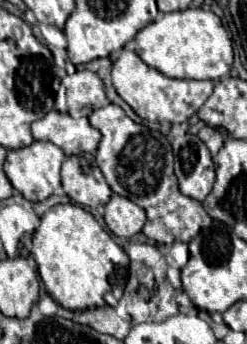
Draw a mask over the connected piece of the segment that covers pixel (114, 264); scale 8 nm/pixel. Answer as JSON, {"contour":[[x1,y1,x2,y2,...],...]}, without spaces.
{"contour":[[55,205,43,217,39,229,33,233,33,259,39,265,39,275,47,293,63,309,97,309,116,306,113,289,119,281,119,297,127,285,129,257,111,239,111,235,95,221,95,217,79,205]]}

